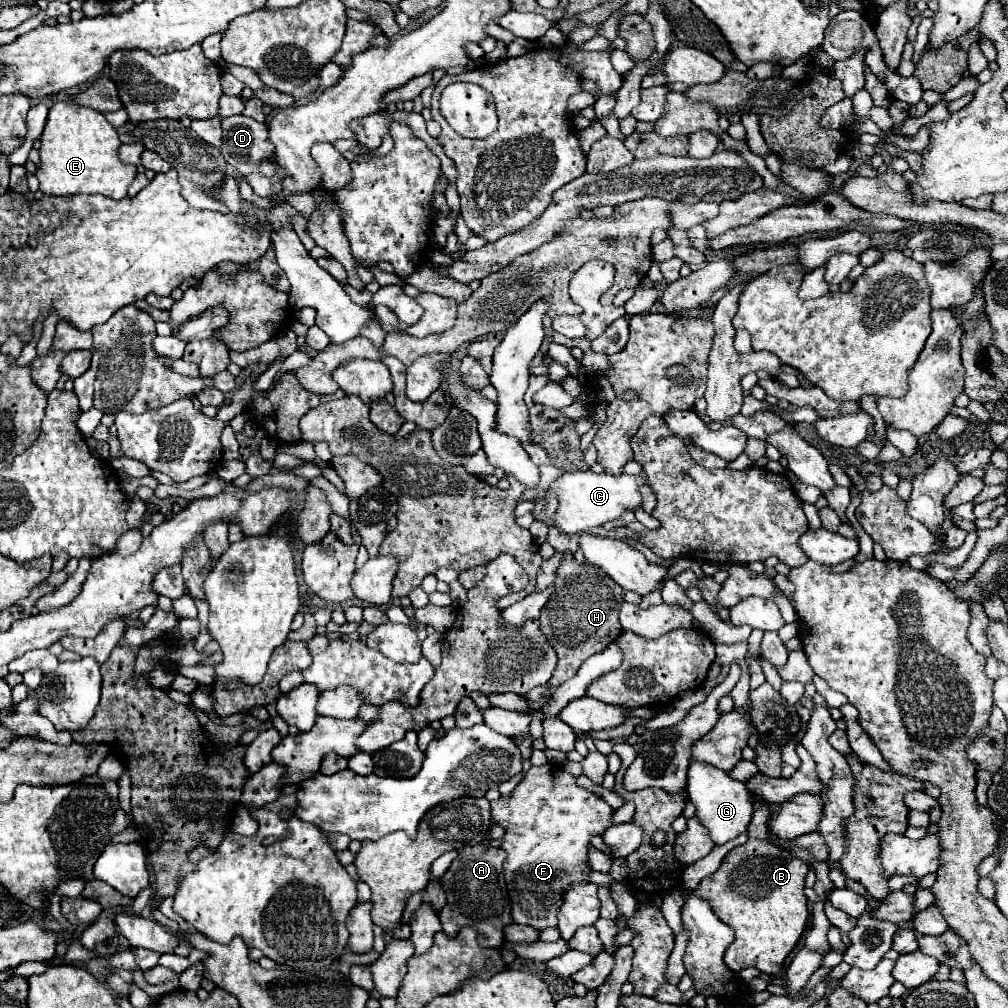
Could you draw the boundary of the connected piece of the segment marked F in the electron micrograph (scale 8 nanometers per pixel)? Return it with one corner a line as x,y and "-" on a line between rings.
552,764
532,766
520,784
512,790
510,798
498,798
492,802
492,818
496,824
504,828
500,848
506,850
504,860
504,878
512,902
512,918
516,924
528,924
538,930
546,930
558,924
558,912
562,906
564,892
574,882
588,882
592,868
588,866
588,850
592,836
602,836
606,828
612,826
614,808
602,800
592,790
586,790
576,784
576,776
566,772
564,768
554,768

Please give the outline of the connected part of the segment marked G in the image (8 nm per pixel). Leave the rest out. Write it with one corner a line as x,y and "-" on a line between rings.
692,760
688,766
688,776
686,776
686,794
688,800
696,806
698,818
706,824
710,830
710,838
714,840
716,846
736,838
740,832
744,832
752,820
752,808
750,808
750,794
746,792
746,784
730,778
728,772
706,764

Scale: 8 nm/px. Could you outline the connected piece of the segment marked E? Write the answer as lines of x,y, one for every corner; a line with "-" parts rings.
64,96
52,104
40,142
40,166
36,178
40,180
40,190
44,194
102,194
122,200
136,176
134,164
126,164
118,156
122,142
116,128
102,112
76,104
74,96

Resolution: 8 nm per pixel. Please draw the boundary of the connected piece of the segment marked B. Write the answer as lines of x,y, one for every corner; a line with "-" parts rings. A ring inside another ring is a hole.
748,838
746,844
730,850
720,868
698,884
716,916
736,930
736,938
724,954
724,962
732,972
754,966
764,974
778,974
786,956
794,950
808,922
808,898
804,894
804,878
808,864
780,850
768,840
-
742,892
762,894
760,898
744,896

